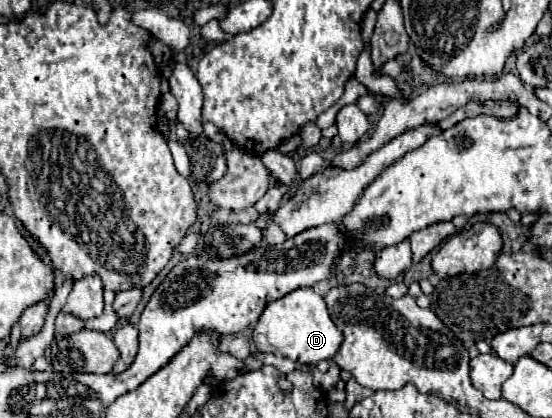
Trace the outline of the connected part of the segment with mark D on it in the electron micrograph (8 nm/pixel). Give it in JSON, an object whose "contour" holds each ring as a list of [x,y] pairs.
{"contour":[[[312,287],[296,289],[268,303],[252,333],[252,343],[256,351],[274,353],[306,365],[316,365],[320,361],[332,359],[340,349],[342,339],[344,339],[342,333],[336,329],[336,325],[328,317],[328,309],[324,305],[322,295],[318,295]]]}

